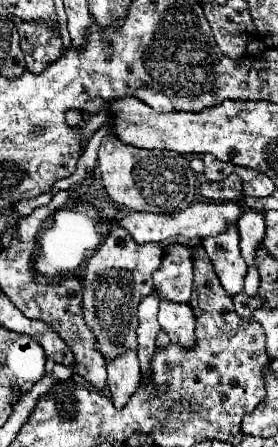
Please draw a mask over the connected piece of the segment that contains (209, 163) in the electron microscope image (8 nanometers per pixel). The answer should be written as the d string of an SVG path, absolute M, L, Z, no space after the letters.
M204 155L204 167L204 175L208 181L224 181L234 171L232 163L220 161L214 155Z

